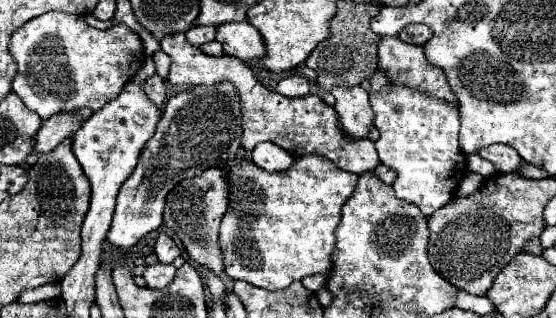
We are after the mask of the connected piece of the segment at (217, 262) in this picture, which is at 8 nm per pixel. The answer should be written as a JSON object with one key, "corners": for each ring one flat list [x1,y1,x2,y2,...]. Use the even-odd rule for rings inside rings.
{"corners":[[208,168,206,172,202,172,202,176,182,180,166,196,166,208,164,208,164,226,172,228,180,236,192,260,214,270,218,276,222,274,224,268,222,250,218,244,218,226,226,210,228,210,228,186,224,170,220,168]]}

